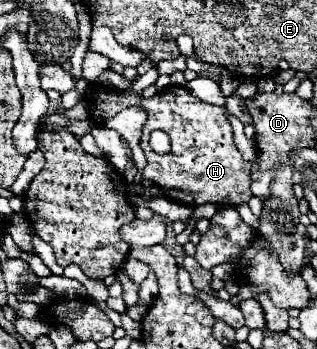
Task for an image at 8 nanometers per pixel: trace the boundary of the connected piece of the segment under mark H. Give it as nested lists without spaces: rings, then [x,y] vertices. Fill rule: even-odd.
[[[91,82],[89,94],[83,96],[83,100],[87,102],[89,118],[95,124],[105,122],[133,104],[145,106],[149,116],[141,136],[141,146],[147,156],[145,178],[153,180],[161,188],[165,198],[173,198],[175,202],[181,202],[185,206],[199,206],[205,202],[213,202],[219,206],[235,206],[249,202],[249,198],[253,196],[249,194],[251,164],[243,162],[241,152],[235,148],[231,122],[227,120],[223,108],[199,100],[183,86],[167,86],[151,98],[141,98],[133,92],[121,94],[117,88]],[[153,130],[163,130],[169,134],[173,146],[169,154],[161,156],[151,150],[149,134]]]

